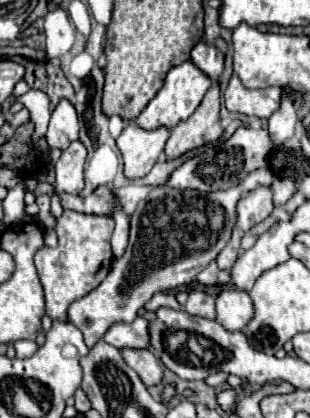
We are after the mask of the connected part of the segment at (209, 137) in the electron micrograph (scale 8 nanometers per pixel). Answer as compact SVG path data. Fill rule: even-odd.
M214 81L198 109L186 121L180 121L176 127L172 127L170 139L166 143L166 157L176 159L190 149L196 149L208 141L216 141L222 131L224 129L220 127L220 85L218 81Z

